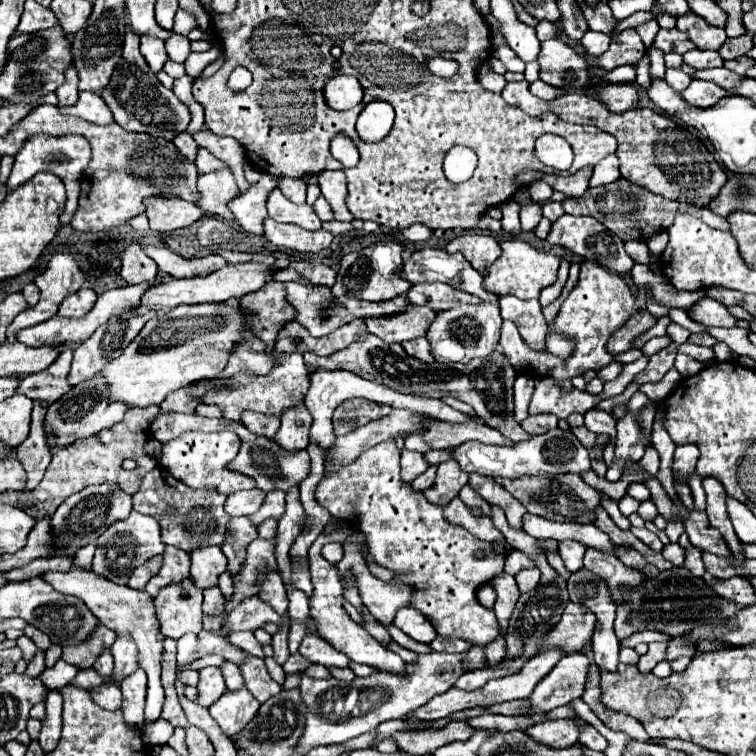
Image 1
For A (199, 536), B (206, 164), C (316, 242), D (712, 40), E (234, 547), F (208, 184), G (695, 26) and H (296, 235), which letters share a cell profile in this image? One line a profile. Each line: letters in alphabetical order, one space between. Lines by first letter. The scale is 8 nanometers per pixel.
A
B
C H
D G
E
F

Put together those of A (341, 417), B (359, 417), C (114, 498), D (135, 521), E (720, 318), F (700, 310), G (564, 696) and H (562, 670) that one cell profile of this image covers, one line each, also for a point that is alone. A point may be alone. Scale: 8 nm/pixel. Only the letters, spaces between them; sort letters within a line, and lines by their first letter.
A B
C
D
E F
G H

